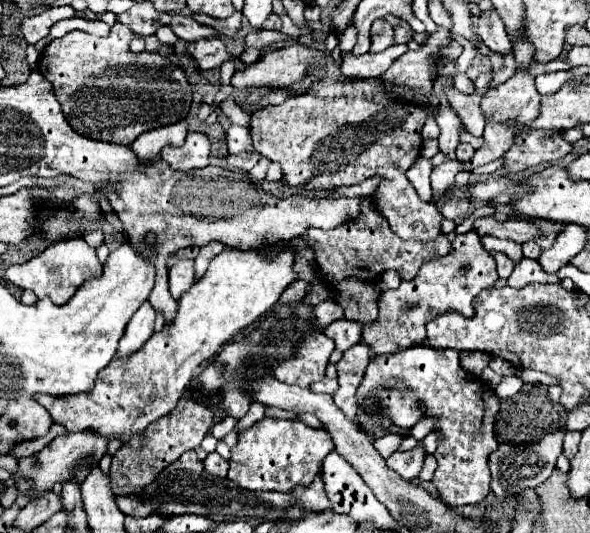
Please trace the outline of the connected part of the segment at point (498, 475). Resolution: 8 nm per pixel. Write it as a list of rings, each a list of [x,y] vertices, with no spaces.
[[[567,429],[547,433],[541,441],[537,443],[527,443],[527,445],[511,445],[511,443],[501,443],[491,455],[489,455],[489,467],[491,467],[491,489],[495,491],[497,499],[503,501],[507,495],[517,495],[525,487],[537,487],[543,483],[551,471],[555,469],[555,461],[561,453],[563,437]]]

